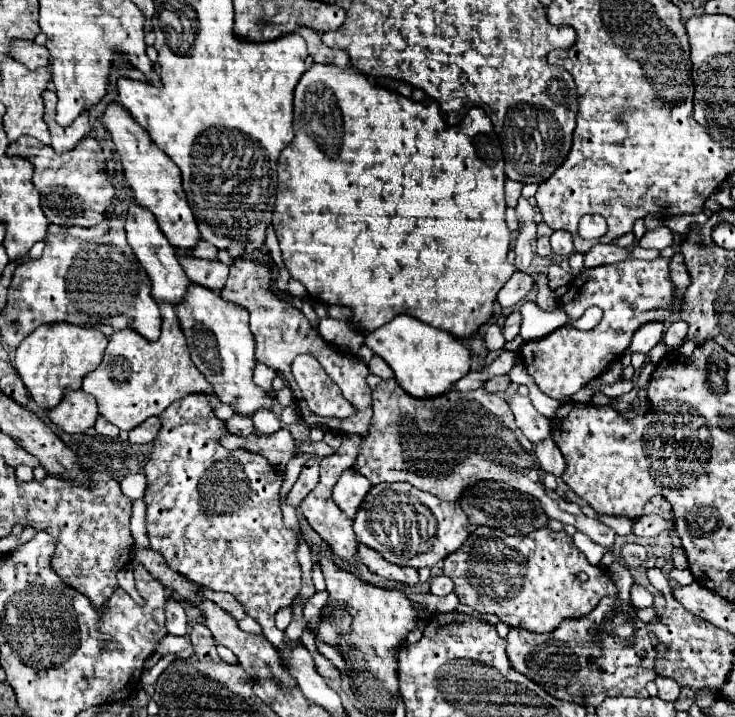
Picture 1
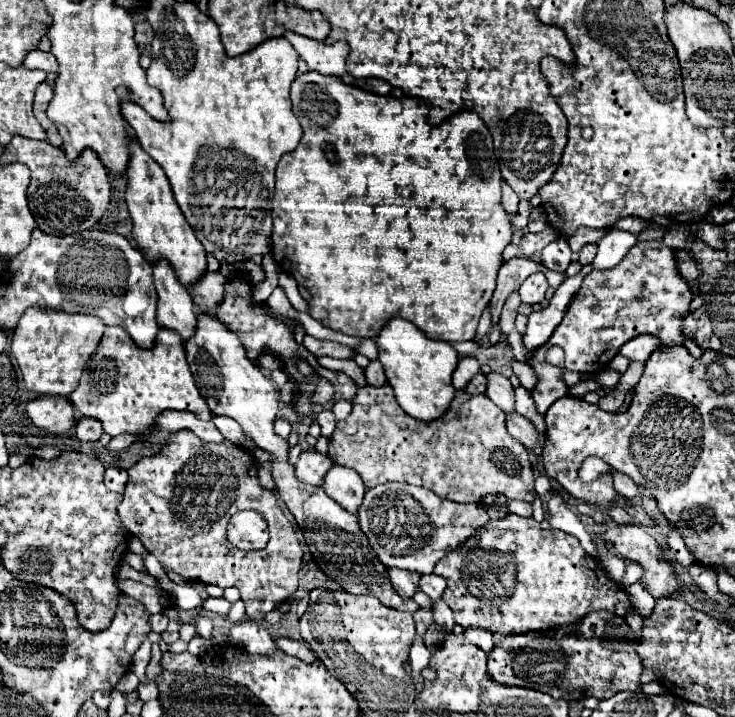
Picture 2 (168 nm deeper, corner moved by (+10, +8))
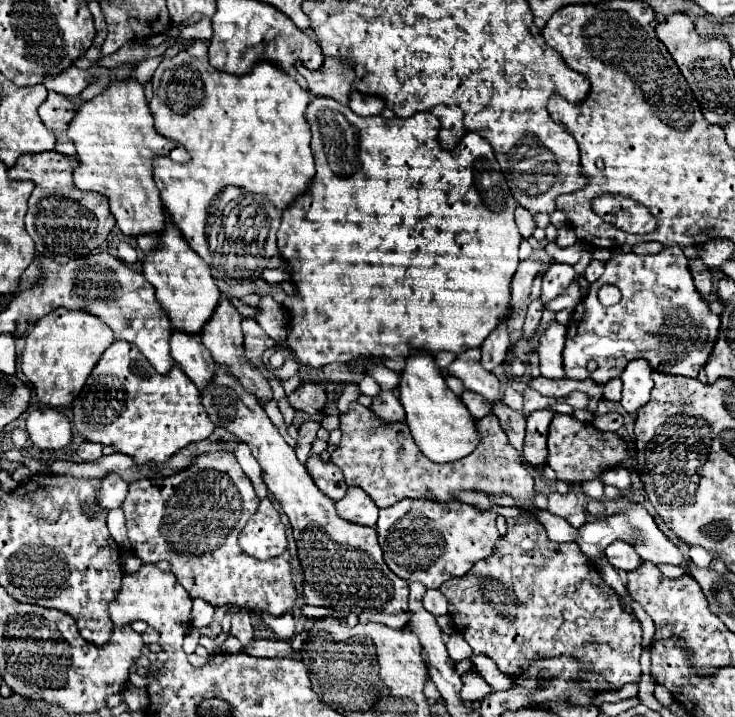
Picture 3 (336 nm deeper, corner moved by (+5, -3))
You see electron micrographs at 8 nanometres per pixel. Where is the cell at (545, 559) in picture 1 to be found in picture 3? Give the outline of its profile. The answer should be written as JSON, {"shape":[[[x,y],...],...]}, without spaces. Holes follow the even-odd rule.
{"shape":[[[517,515],[517,517],[511,517],[507,519],[507,533],[503,537],[497,539],[497,545],[495,545],[495,551],[491,557],[475,563],[473,569],[469,569],[469,573],[465,577],[459,577],[459,579],[449,579],[445,581],[439,591],[447,597],[449,601],[449,615],[451,615],[451,621],[455,625],[455,629],[465,637],[465,641],[471,645],[473,653],[475,655],[487,655],[495,661],[495,665],[509,677],[521,677],[533,661],[537,659],[545,659],[545,657],[559,657],[559,655],[569,655],[569,657],[575,657],[581,665],[581,671],[591,671],[591,673],[599,673],[611,687],[611,691],[619,691],[625,683],[637,683],[639,677],[641,677],[641,665],[639,665],[639,659],[641,659],[641,623],[623,611],[623,607],[619,605],[619,599],[617,599],[617,593],[601,579],[601,573],[597,571],[597,567],[593,563],[589,563],[589,557],[577,547],[577,543],[553,543],[547,539],[547,533],[545,533],[545,527],[535,521],[535,519],[529,519],[525,515]]]}

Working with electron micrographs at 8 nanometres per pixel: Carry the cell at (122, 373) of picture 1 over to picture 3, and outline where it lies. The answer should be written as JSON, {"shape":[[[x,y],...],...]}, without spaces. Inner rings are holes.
{"shape":[[[113,341],[113,345],[93,367],[85,387],[73,401],[71,409],[73,427],[85,441],[111,445],[115,451],[133,457],[137,465],[147,465],[149,461],[163,463],[189,443],[207,439],[215,429],[215,425],[209,423],[205,407],[201,407],[201,395],[197,387],[189,383],[189,377],[177,365],[169,375],[159,375],[153,365],[139,353],[139,349],[129,341]]]}

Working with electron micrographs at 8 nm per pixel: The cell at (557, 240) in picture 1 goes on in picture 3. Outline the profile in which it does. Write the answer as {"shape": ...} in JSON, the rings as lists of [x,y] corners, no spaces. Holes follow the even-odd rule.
{"shape":[[[553,263],[547,269],[547,273],[543,275],[543,287],[541,287],[541,301],[543,301],[543,305],[547,305],[557,295],[565,293],[565,289],[573,283],[573,279],[575,279],[575,269],[571,265]]]}

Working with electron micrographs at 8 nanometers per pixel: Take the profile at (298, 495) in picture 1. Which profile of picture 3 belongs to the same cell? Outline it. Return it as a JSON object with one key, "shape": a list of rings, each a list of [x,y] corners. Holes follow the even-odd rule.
{"shape":[[[317,455],[309,457],[305,465],[307,465],[307,471],[313,477],[315,485],[325,495],[329,495],[333,501],[339,501],[345,495],[347,483],[337,465],[333,465],[331,461],[321,461],[321,457],[317,457]]]}

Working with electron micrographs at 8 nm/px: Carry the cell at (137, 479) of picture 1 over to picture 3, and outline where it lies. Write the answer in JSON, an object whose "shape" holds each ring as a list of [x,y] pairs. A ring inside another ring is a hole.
{"shape":[[[117,473],[105,475],[101,481],[101,491],[99,491],[97,503],[101,503],[101,507],[111,511],[111,509],[121,507],[125,497],[127,497],[127,483]]]}

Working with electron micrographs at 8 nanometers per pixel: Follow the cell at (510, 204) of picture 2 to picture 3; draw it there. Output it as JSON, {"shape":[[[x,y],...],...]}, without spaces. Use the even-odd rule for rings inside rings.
{"shape":[[[517,207],[517,211],[515,211],[515,221],[517,221],[517,227],[519,227],[523,239],[533,237],[533,231],[535,231],[535,217],[533,217],[533,213],[525,211],[523,207]]]}

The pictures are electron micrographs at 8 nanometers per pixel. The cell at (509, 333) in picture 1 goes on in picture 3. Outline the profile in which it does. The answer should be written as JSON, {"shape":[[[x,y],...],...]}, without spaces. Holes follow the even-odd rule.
{"shape":[[[541,249],[535,251],[531,257],[527,257],[525,261],[519,263],[519,269],[513,277],[513,285],[511,285],[511,295],[513,295],[513,311],[523,309],[523,305],[527,303],[527,297],[531,293],[531,285],[535,281],[535,277],[543,271],[545,265],[549,265],[553,259]]]}

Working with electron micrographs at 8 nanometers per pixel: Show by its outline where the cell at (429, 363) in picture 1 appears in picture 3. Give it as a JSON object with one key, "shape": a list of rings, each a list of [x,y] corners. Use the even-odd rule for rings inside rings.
{"shape":[[[417,351],[407,357],[407,367],[401,373],[399,383],[399,399],[405,407],[411,435],[427,459],[433,463],[453,463],[475,451],[479,443],[475,419],[469,415],[469,409],[461,403],[461,399],[449,391],[441,369],[435,365],[431,355]]]}

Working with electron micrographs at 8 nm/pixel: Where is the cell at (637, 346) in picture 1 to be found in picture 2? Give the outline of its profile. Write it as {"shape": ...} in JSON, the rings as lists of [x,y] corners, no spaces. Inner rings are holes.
{"shape":[[[636,336],[636,340],[628,340],[628,344],[620,348],[620,354],[628,356],[630,360],[646,362],[658,346],[660,346],[660,340],[656,340],[656,336]]]}

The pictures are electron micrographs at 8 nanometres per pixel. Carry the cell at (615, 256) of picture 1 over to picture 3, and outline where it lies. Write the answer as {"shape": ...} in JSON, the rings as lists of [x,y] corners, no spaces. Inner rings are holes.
{"shape":[[[591,261],[589,267],[587,267],[585,273],[583,273],[583,277],[585,277],[589,283],[595,283],[601,275],[603,275],[603,263],[601,263],[601,261]]]}

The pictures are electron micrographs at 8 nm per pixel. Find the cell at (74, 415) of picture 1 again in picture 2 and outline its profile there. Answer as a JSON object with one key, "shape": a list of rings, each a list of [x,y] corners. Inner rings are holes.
{"shape":[[[38,396],[28,402],[26,412],[48,434],[66,434],[76,422],[74,406],[66,396]]]}

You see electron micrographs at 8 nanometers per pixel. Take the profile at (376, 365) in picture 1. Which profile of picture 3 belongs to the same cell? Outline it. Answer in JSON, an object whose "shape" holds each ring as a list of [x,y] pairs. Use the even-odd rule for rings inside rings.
{"shape":[[[381,391],[379,395],[375,395],[369,409],[381,419],[381,423],[405,421],[405,411],[399,403],[399,397],[393,391]]]}

